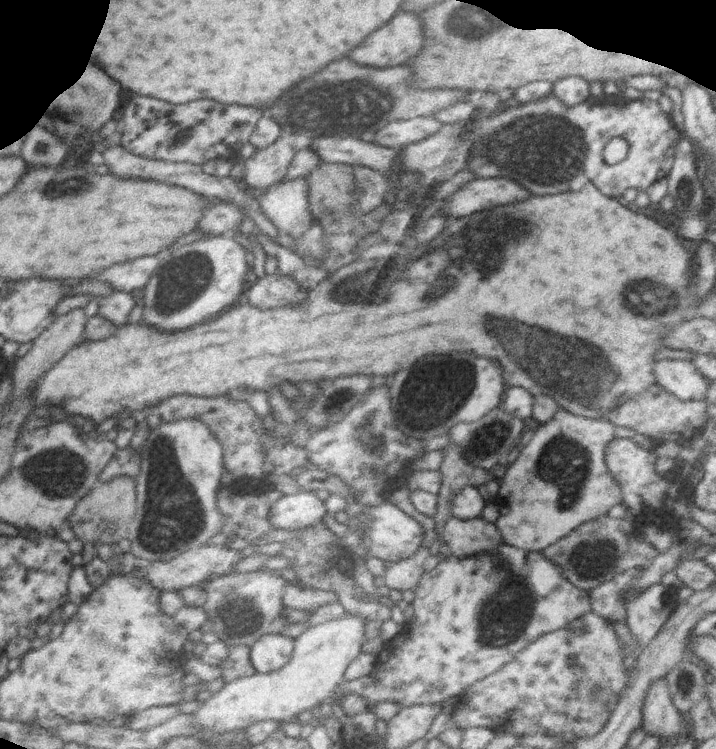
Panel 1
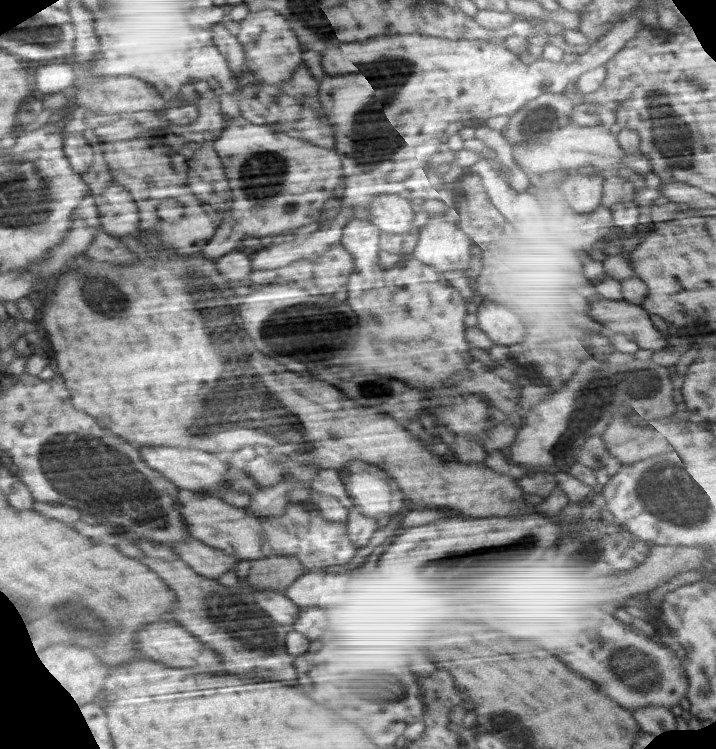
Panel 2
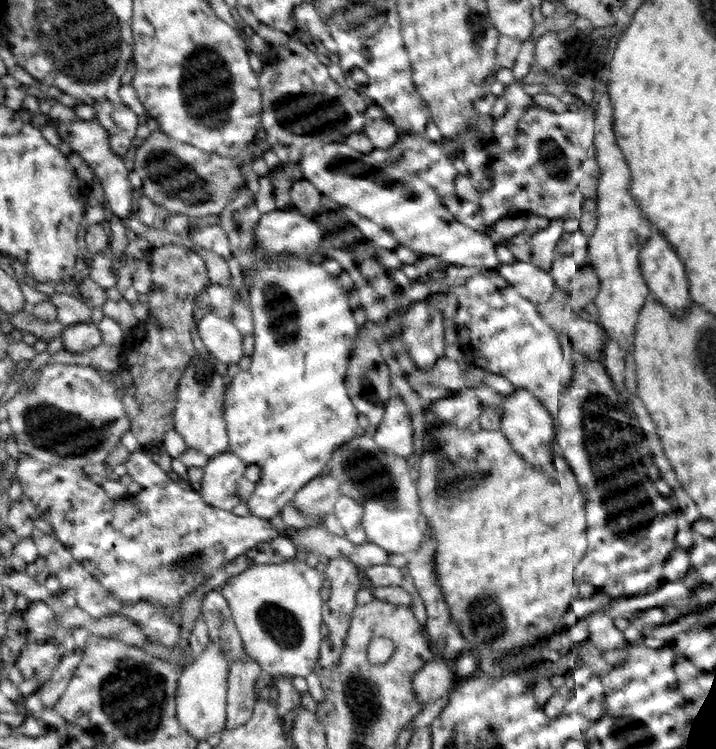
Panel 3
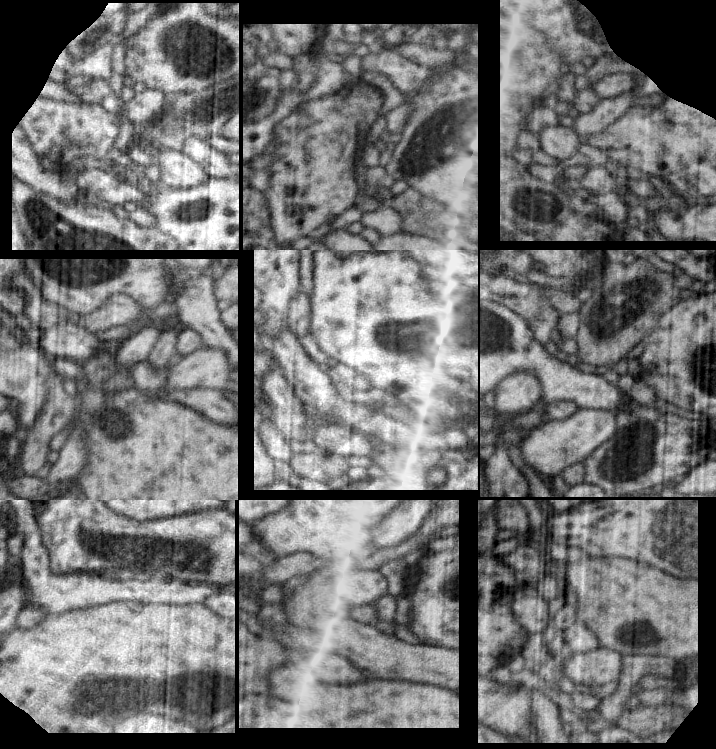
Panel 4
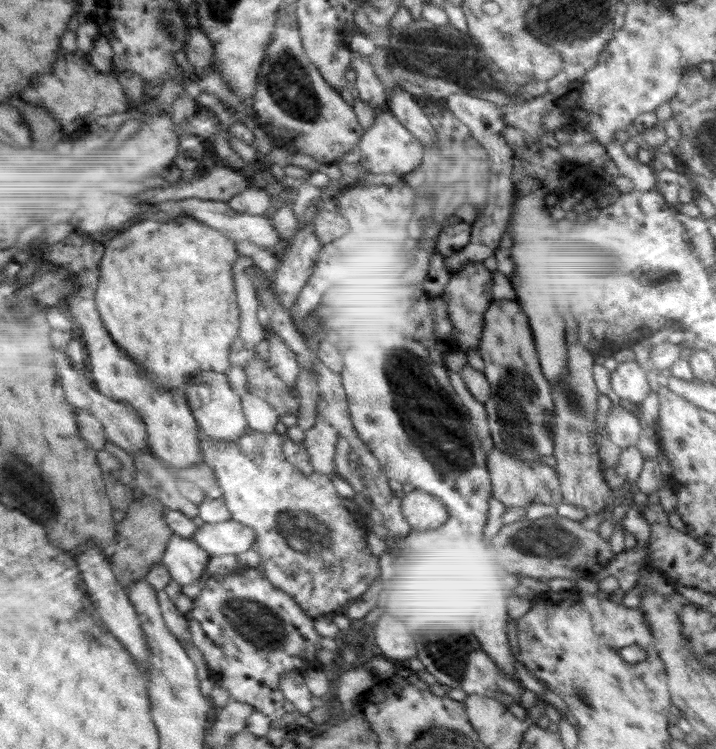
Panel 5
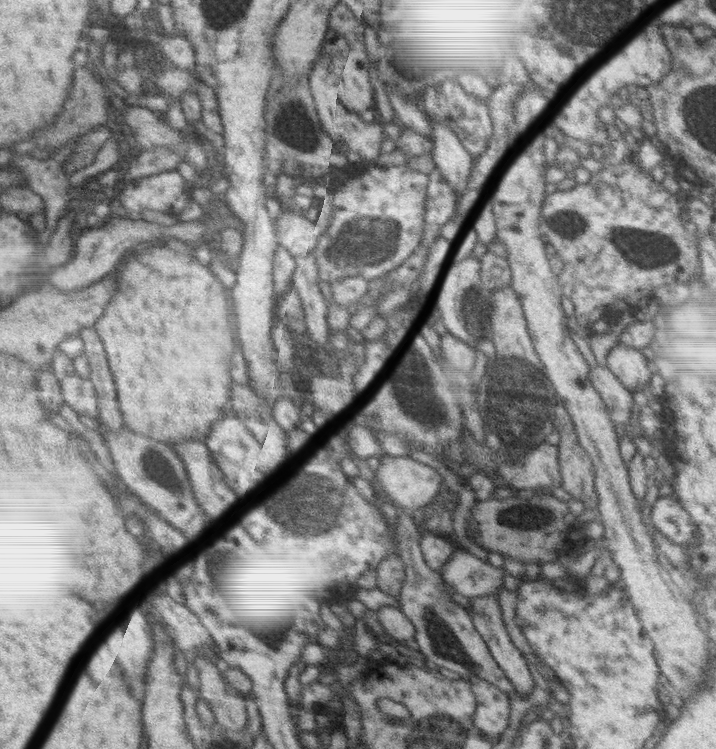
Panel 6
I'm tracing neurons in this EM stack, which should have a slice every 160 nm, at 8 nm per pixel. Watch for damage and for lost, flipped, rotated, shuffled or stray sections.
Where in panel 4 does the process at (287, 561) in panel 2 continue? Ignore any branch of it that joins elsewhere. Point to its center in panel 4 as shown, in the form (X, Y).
(318, 606)

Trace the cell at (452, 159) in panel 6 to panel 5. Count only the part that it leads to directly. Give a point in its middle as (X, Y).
(404, 107)

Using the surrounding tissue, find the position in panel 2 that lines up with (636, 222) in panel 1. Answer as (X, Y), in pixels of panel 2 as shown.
(56, 347)

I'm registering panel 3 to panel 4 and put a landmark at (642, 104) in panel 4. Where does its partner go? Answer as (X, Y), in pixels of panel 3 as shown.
(17, 270)

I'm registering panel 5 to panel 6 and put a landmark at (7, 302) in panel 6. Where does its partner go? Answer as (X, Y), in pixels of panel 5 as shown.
(5, 279)

